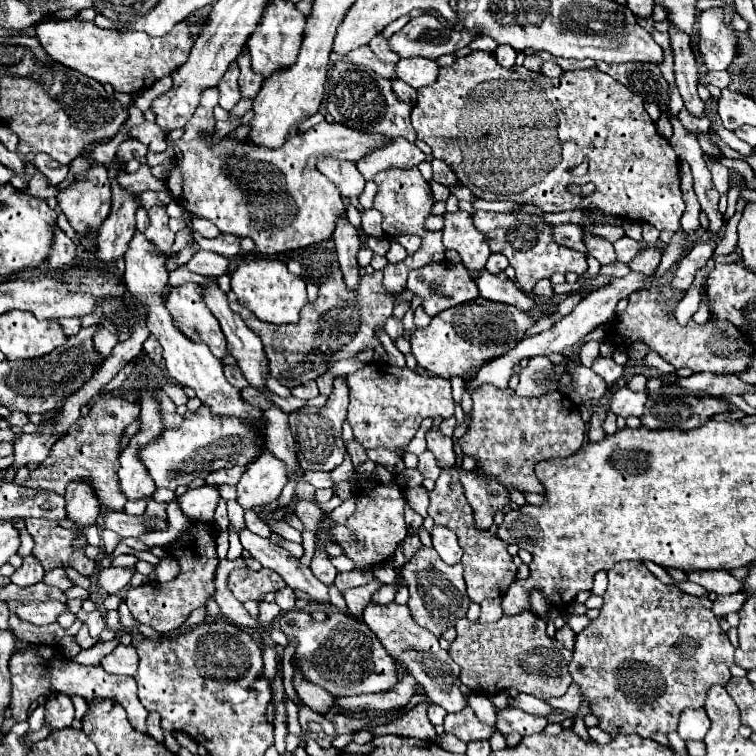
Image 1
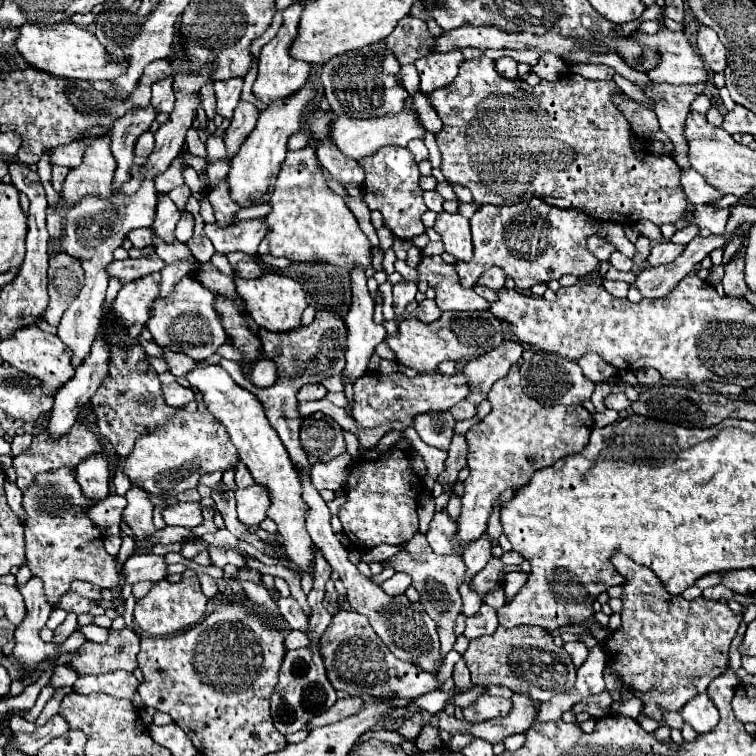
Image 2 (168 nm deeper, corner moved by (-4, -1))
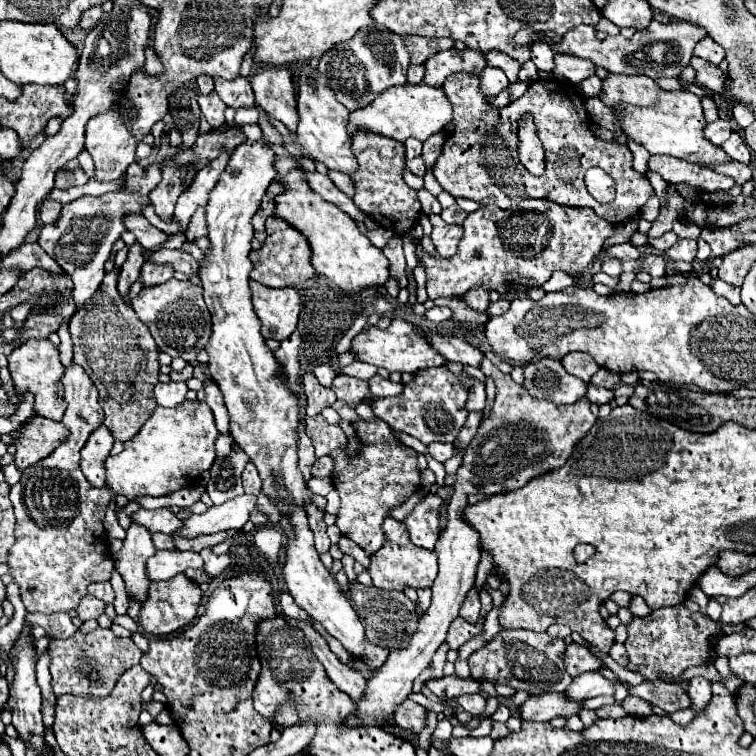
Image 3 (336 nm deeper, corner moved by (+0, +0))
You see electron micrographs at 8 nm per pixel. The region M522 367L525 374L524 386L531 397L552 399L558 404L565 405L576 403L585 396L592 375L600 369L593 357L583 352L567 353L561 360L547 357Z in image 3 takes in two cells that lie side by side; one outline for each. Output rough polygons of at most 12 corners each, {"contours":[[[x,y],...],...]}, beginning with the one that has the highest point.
{"contours":[[[583,352],[567,353],[560,360],[570,376],[587,384],[600,369]],[[550,357],[523,367],[531,397],[572,404],[587,383]]]}

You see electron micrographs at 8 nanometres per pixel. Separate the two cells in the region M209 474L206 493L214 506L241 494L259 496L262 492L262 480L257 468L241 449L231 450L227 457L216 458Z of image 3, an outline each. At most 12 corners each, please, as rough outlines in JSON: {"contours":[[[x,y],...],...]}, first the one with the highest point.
{"contours":[[[241,449],[209,468],[206,493],[214,506],[244,494],[249,457]],[[251,460],[242,473],[244,494],[259,496],[262,480]]]}

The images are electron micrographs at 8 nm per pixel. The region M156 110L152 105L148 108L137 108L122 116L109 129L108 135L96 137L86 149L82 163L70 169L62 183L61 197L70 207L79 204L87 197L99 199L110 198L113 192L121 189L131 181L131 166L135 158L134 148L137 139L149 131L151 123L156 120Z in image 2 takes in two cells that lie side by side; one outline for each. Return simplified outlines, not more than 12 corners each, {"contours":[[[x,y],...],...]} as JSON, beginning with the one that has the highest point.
{"contours":[[[137,108],[113,122],[113,192],[131,181],[135,144],[158,110]],[[96,137],[70,169],[61,197],[70,207],[110,198],[116,161]]]}

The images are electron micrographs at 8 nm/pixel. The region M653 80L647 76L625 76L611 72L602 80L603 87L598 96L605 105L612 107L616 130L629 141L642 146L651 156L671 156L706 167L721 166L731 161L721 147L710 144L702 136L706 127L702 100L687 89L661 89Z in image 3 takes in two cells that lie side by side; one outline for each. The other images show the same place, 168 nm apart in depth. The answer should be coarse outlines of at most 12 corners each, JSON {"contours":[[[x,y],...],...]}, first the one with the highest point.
{"contours":[[[608,73],[599,99],[653,105],[660,86],[647,76]],[[687,89],[653,105],[612,107],[616,130],[652,155],[699,166],[731,157],[702,136],[702,100]]]}

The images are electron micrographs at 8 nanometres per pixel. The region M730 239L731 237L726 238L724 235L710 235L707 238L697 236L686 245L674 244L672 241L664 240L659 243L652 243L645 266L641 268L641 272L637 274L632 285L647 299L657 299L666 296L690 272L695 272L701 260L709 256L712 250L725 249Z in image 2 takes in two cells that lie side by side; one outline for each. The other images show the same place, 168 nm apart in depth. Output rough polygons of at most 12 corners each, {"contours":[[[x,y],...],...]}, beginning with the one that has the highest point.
{"contours":[[[724,235],[697,236],[673,262],[643,266],[632,285],[647,299],[666,296]],[[664,240],[652,243],[645,266],[669,264],[686,245]]]}

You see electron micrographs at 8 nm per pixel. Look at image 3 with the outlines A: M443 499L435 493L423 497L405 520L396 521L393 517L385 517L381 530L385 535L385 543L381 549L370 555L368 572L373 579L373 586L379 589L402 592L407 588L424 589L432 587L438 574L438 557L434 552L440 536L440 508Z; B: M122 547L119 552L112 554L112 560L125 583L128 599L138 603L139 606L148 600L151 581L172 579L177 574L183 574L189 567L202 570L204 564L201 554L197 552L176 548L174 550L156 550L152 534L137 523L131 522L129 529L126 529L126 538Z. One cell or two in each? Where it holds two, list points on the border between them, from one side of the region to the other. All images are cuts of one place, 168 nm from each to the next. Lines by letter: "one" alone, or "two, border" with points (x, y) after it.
A: two, border (402, 522), (408, 538), (415, 545), (420, 548), (433, 550)
B: two, border (156, 550), (146, 561), (145, 565), (147, 575), (152, 580)

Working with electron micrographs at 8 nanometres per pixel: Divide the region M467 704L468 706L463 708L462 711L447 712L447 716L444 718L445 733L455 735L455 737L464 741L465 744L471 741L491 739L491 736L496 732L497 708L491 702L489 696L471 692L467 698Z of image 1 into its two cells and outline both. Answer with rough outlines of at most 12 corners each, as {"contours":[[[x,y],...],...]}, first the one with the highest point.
{"contours":[[[471,692],[467,704],[480,721],[495,727],[497,708],[489,696]],[[469,706],[447,712],[445,733],[465,744],[491,739],[495,727],[480,721]]]}

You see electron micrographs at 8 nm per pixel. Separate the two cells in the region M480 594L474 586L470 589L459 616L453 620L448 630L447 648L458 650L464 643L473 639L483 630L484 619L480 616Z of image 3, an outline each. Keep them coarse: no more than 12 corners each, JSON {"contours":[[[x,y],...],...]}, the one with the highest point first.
{"contours":[[[470,589],[459,616],[469,624],[479,624],[480,594]],[[457,616],[448,630],[447,648],[458,650],[483,630]]]}

